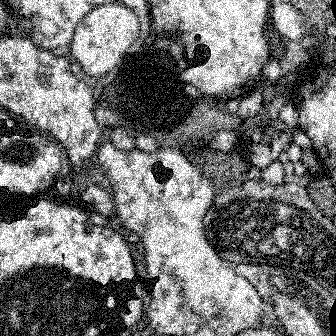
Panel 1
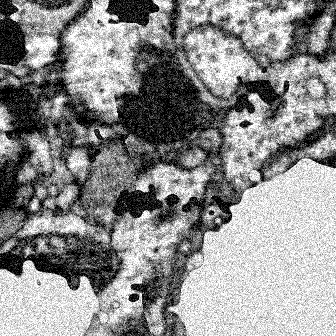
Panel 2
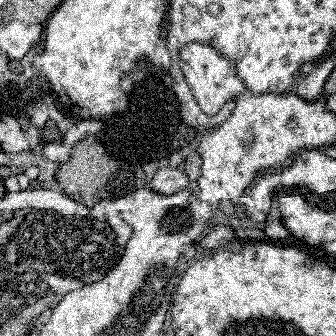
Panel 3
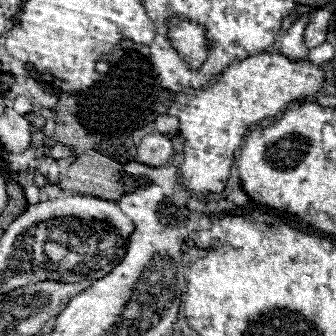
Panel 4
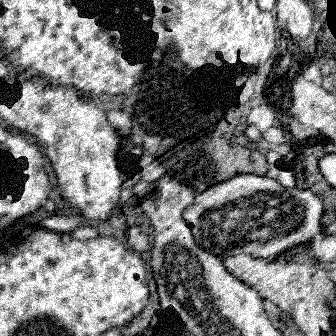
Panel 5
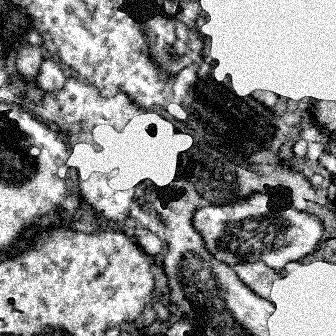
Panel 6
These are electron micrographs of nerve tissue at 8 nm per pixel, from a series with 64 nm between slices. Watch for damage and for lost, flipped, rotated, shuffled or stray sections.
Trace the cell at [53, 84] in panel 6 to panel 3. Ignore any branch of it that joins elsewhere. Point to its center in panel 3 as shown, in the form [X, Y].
[311, 89]

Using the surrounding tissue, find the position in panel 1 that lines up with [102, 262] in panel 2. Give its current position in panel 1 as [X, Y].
[217, 224]

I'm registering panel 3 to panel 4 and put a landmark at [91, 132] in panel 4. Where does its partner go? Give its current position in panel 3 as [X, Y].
[105, 159]

